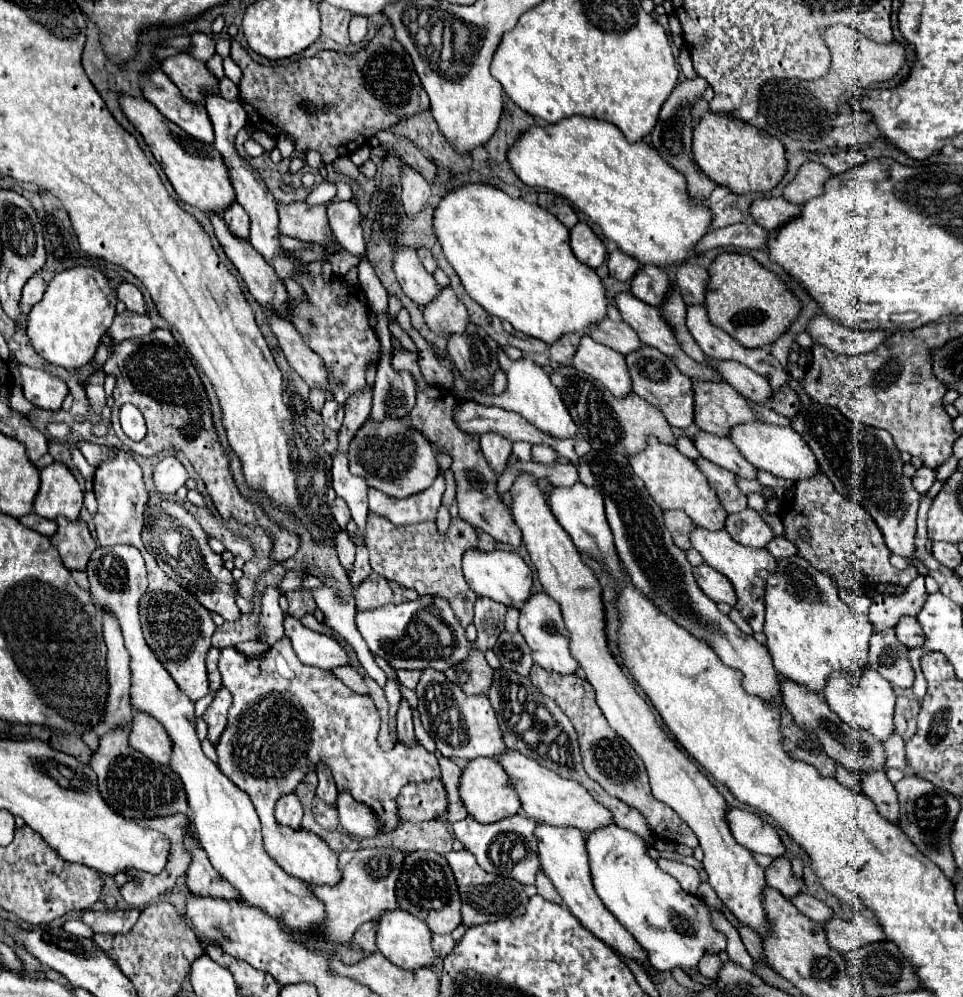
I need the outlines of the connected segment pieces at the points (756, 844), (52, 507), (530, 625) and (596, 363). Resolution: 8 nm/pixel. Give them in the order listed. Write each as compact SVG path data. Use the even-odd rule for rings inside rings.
M731 808L727 812L729 828L739 844L749 848L751 852L769 854L773 858L779 858L785 854L785 846L777 834L777 830L765 822L759 814L749 810Z
M53 462L53 464L45 466L41 470L41 488L39 488L39 494L35 498L33 512L43 516L43 518L49 518L49 520L55 520L57 516L77 520L81 506L83 506L83 490L79 488L79 482L71 474L71 470L63 462Z
M545 592L533 594L525 602L525 606L521 608L519 632L525 636L525 640L527 640L529 648L531 648L531 656L533 656L533 660L539 666L543 666L545 670L561 672L561 674L575 674L575 670L579 668L579 664L577 664L577 660L569 652L569 630L567 630L567 626L563 622L561 608Z
M587 334L581 336L581 344L577 348L573 366L587 372L591 378L603 382L603 386L619 398L633 394L625 356L595 342Z

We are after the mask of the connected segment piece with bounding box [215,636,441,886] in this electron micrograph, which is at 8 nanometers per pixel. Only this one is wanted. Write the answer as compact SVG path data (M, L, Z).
M283 636L277 640L269 652L261 658L247 658L235 648L225 648L221 652L219 660L219 670L223 676L223 686L233 694L233 706L229 712L227 728L219 740L217 756L219 756L219 770L233 780L235 786L239 786L253 802L261 826L263 826L263 842L271 858L281 864L281 868L289 874L295 876L309 886L335 886L341 880L341 870L339 870L339 856L327 846L325 840L321 840L317 834L307 832L307 830L291 830L283 828L275 822L273 810L277 800L283 794L291 794L299 780L311 770L315 770L317 762L325 762L337 782L337 788L347 788L351 790L353 798L367 808L373 808L377 816L377 826L381 834L389 834L399 826L399 810L397 810L397 796L399 790L409 784L409 782L425 782L439 778L439 762L437 756L429 750L425 750L419 742L417 744L403 744L397 742L391 750L383 750L377 742L379 726L381 726L381 716L371 700L371 696L363 696L347 688L333 672L323 672L321 668L311 668L299 662L299 658L293 652L291 640Z

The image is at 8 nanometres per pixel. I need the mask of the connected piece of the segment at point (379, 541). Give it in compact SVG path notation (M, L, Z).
M369 512L365 526L365 546L371 554L371 568L387 580L417 590L421 596L431 594L445 598L463 628L473 622L473 604L477 594L465 584L461 558L467 550L477 550L477 538L479 532L461 518L451 518L445 534L439 534L435 522L425 520L417 524L395 526L385 516L373 512Z

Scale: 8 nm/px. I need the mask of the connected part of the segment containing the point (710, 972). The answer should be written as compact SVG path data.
M707 954L707 956L701 960L701 974L707 976L707 978L717 978L721 966L723 966L723 962L719 960L719 956Z

